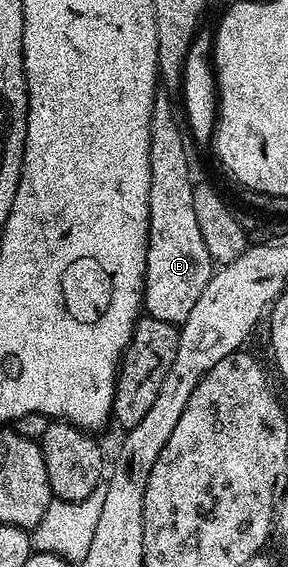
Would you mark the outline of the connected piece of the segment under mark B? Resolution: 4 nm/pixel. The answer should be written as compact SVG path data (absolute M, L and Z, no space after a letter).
M166 92L155 93L152 120L150 121L150 187L148 188L148 248L146 249L146 289L144 310L149 317L181 324L188 320L188 312L200 300L200 292L208 288L208 280L213 276L216 264L210 259L204 236L200 236L200 224L196 221L196 208L192 208L194 182L190 178L190 158L186 155L187 135L183 127L178 127L180 118L174 115L174 106Z

